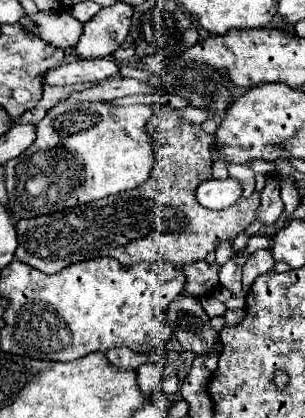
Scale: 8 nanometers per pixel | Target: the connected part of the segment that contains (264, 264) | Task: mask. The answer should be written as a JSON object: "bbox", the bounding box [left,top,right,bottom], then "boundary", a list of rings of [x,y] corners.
{"bbox":[244,250,274,292],"boundary":[[[256,250],[244,264],[244,290],[248,292],[254,278],[270,272],[274,268],[274,258],[270,256],[270,250]]]}

